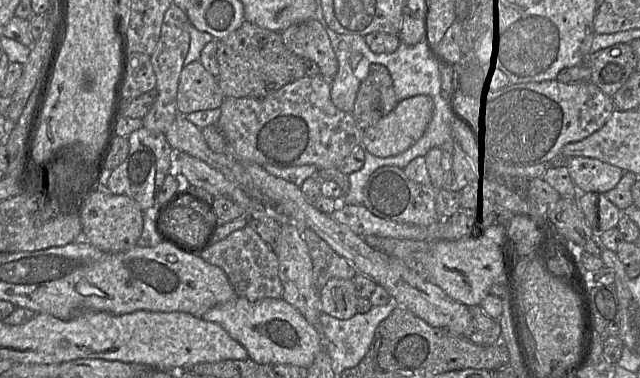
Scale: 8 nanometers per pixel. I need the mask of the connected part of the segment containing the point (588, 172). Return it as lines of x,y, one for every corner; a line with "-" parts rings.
575,156
566,163
570,176
580,192
605,194
621,180
624,171
599,159

